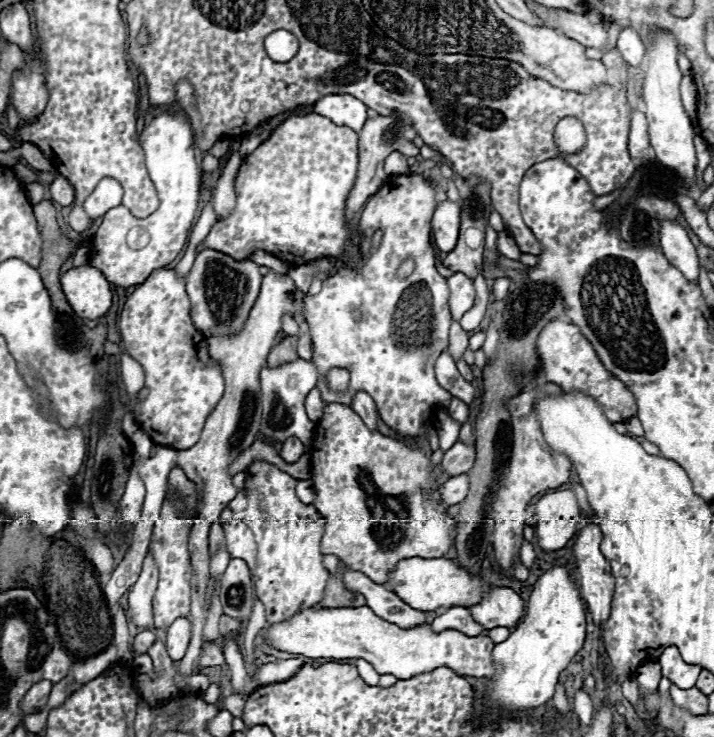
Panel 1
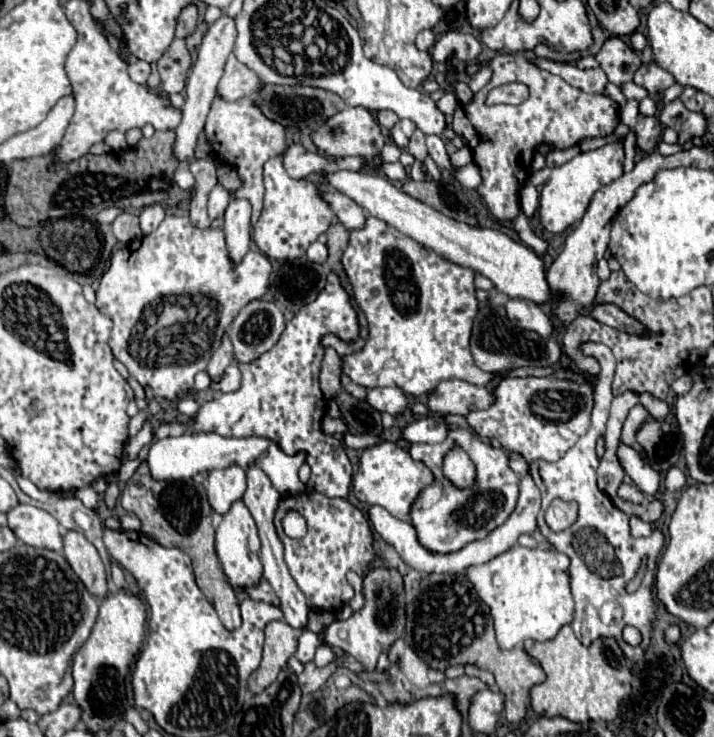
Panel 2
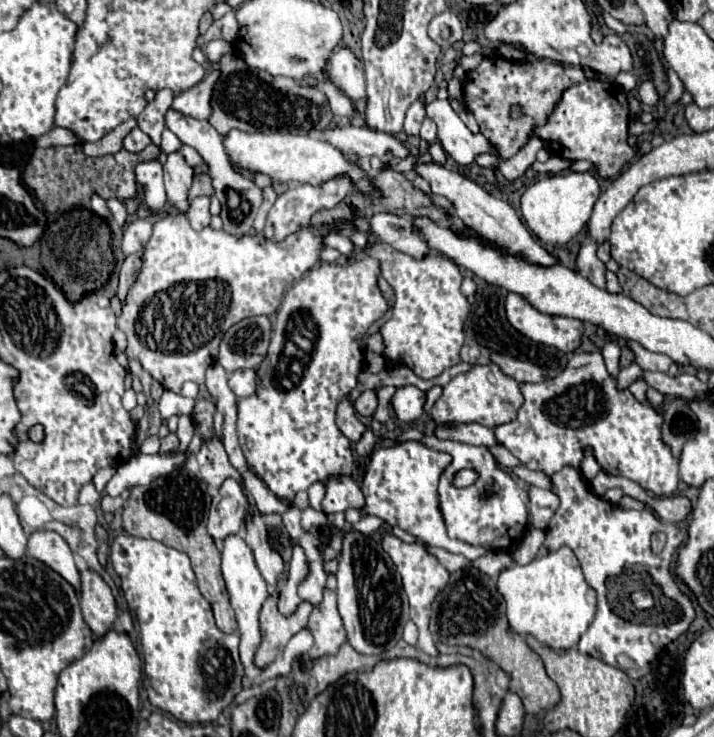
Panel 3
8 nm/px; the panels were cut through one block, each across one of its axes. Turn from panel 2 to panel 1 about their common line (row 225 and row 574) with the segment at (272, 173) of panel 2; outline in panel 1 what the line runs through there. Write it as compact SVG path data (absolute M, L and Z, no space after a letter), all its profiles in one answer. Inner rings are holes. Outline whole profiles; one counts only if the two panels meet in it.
M262 460L252 462L246 470L244 492L246 492L246 498L248 498L248 508L242 512L244 514L242 522L248 528L252 528L254 536L256 536L256 542L258 542L256 594L260 596L262 604L266 606L268 624L278 624L278 622L290 620L292 616L300 614L302 610L312 608L324 596L324 586L326 586L326 580L330 578L330 572L324 566L324 554L320 550L326 520L310 504L300 502L300 498L294 492L296 482L298 482L296 478L288 476L280 468L268 464L268 462L262 462Z

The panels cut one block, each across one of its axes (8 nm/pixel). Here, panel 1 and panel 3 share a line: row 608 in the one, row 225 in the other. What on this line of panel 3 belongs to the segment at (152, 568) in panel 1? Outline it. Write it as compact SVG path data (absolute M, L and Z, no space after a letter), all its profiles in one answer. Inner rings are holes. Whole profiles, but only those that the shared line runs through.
M138 218L132 224L128 224L124 230L124 238L122 238L124 256L130 256L130 254L142 250L146 246L146 242L150 240L150 234L152 234L152 222L148 222L148 220Z

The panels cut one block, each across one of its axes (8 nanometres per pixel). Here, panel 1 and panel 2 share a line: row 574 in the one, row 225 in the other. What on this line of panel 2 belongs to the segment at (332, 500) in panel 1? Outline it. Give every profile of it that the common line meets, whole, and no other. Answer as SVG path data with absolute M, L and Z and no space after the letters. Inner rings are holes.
M368 216L364 228L350 232L350 244L342 256L342 264L354 288L354 298L368 318L370 330L364 350L342 358L344 374L364 388L398 386L410 396L428 394L438 386L438 382L448 378L460 378L476 386L488 386L488 380L494 374L480 370L470 354L470 330L478 312L472 270L438 258L434 252L428 252L412 238L372 216Z

